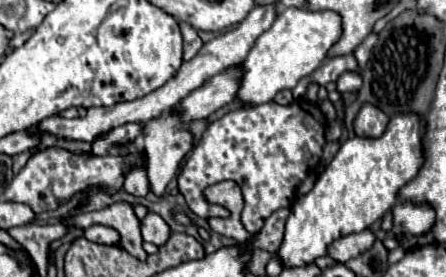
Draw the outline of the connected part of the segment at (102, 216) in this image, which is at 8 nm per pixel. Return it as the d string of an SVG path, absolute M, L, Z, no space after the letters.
M118 201L102 211L90 211L90 213L78 213L70 219L64 221L66 225L76 225L76 227L90 227L94 223L112 227L120 233L120 245L134 255L136 259L146 259L146 251L142 249L142 235L140 235L140 221L134 215L134 207L130 203Z

